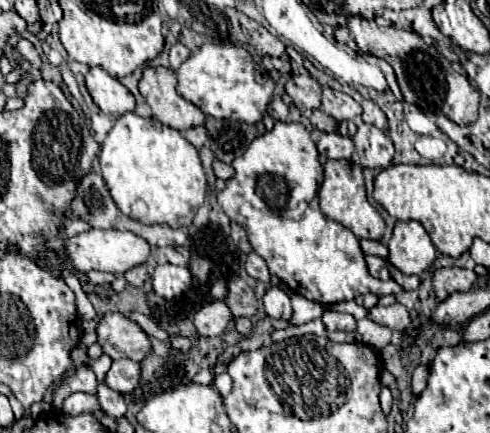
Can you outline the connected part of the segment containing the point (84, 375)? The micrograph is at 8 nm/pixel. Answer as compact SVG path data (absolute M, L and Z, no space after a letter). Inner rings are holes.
M81 364L77 366L73 372L69 372L67 378L63 378L55 390L53 390L53 408L61 410L63 400L67 396L71 396L73 392L89 392L89 394L97 394L97 378L95 372L89 364Z

